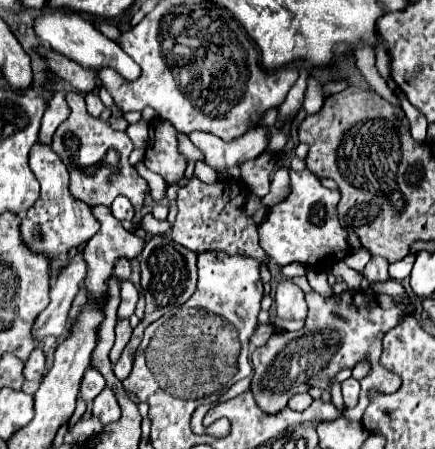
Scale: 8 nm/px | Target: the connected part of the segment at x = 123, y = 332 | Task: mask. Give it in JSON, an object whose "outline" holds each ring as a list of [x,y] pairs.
{"outline":[[[118,321],[118,323],[116,323],[116,345],[114,345],[112,351],[110,351],[110,361],[112,361],[112,363],[118,361],[120,351],[124,349],[126,341],[130,339],[130,335],[132,335],[132,327],[130,327],[130,323],[128,323],[128,321]]]}

